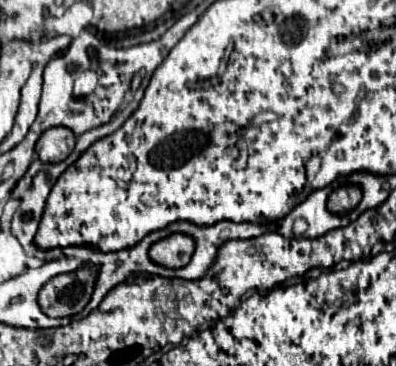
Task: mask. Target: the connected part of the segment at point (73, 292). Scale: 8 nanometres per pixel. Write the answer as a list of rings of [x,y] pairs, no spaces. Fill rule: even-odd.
[[[82,267],[56,275],[38,293],[38,305],[48,317],[74,317],[90,301],[96,281],[96,267]]]

